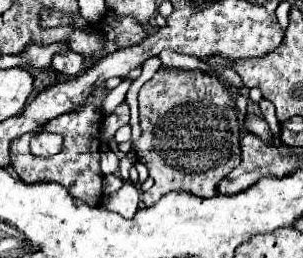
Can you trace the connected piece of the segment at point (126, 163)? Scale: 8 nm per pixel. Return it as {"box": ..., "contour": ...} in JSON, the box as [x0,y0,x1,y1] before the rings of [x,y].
{"box":[119,150,137,181],"contour":[[[133,150],[126,153],[125,156],[120,160],[119,172],[120,177],[122,177],[123,180],[125,181],[129,180],[129,169],[134,165],[136,160],[137,157]]]}

